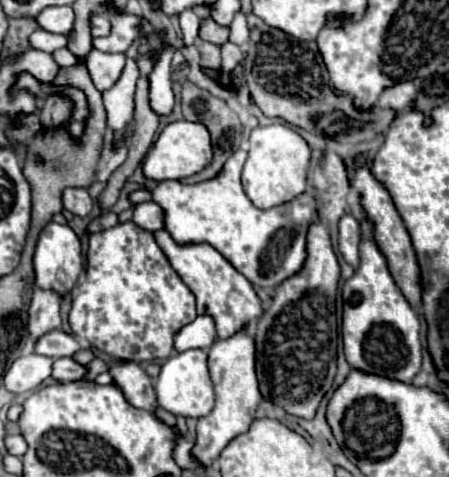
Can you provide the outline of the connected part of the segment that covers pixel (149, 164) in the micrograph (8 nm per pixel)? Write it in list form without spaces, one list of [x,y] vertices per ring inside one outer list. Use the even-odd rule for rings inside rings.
[[[173,121],[169,125],[165,125],[165,129],[159,133],[157,141],[147,151],[147,155],[143,159],[143,175],[151,181],[165,181],[165,179],[181,181],[185,177],[199,173],[205,165],[211,163],[211,157],[213,157],[211,139],[209,139],[207,127],[203,123]]]

